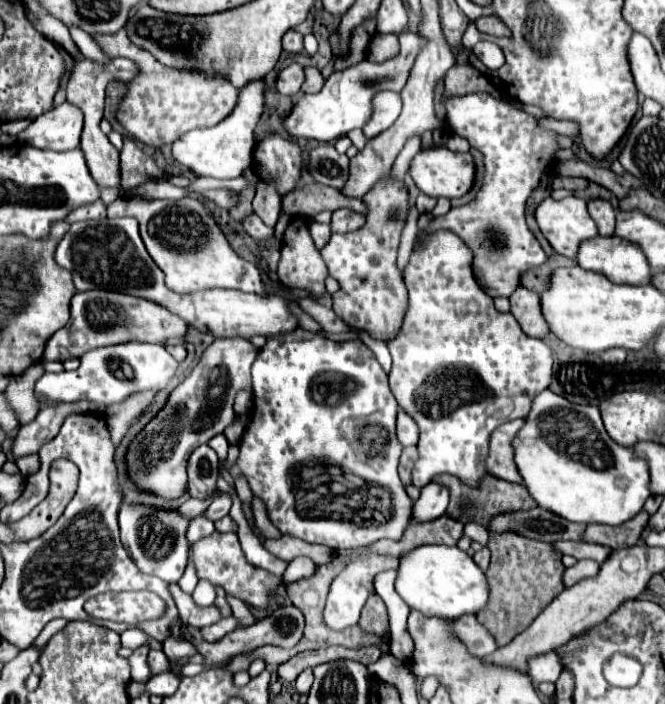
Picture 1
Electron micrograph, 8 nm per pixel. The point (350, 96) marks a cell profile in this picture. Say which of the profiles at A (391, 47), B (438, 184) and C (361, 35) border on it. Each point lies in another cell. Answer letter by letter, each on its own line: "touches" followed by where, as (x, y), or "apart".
A: touches (389, 57)
B: apart
C: touches (350, 66)

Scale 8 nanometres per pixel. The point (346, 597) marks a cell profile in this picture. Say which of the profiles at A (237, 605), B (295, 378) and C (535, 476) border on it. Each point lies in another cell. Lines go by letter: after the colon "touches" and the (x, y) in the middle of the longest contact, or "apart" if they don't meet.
A: apart
B: touches (351, 548)
C: apart

